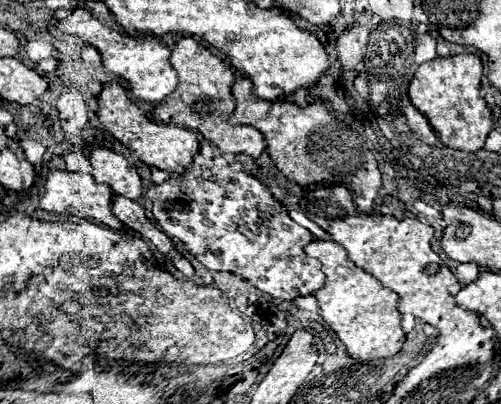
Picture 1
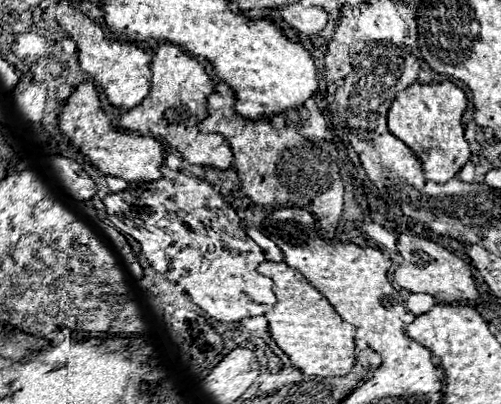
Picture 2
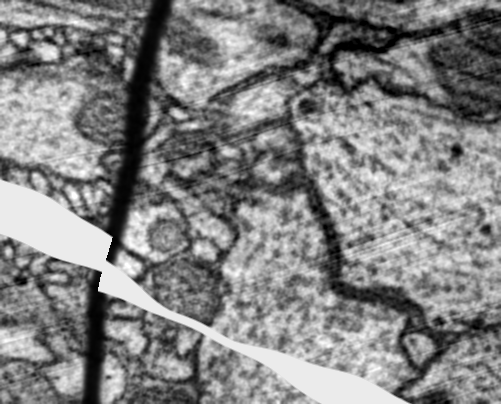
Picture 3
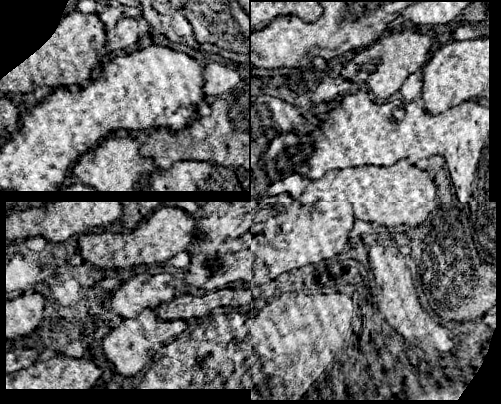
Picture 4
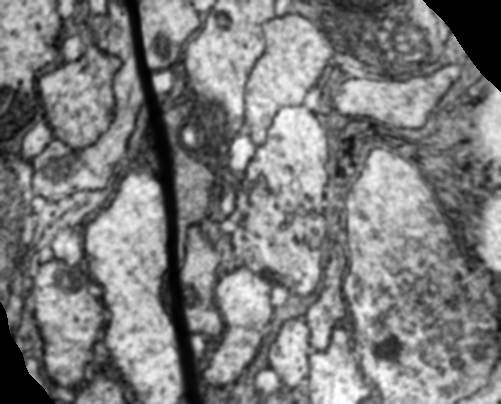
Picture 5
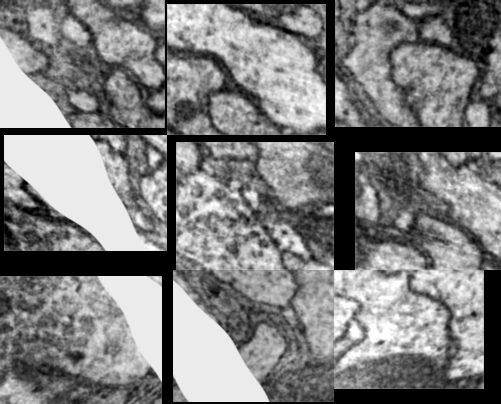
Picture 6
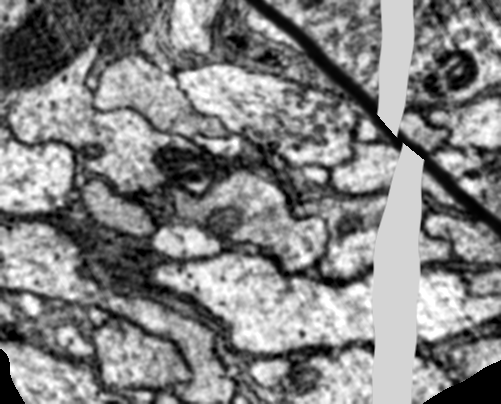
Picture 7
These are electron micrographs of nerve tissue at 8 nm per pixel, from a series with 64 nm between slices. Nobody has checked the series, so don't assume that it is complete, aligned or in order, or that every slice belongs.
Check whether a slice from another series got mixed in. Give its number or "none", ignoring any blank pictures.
3

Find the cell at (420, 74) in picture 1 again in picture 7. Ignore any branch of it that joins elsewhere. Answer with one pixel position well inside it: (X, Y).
(128, 358)

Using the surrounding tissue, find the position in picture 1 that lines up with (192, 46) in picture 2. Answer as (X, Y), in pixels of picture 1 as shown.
(212, 40)

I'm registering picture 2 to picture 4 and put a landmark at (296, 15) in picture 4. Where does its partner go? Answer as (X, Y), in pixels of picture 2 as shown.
(429, 161)

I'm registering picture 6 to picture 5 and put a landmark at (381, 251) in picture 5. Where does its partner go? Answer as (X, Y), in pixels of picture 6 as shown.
(83, 303)

